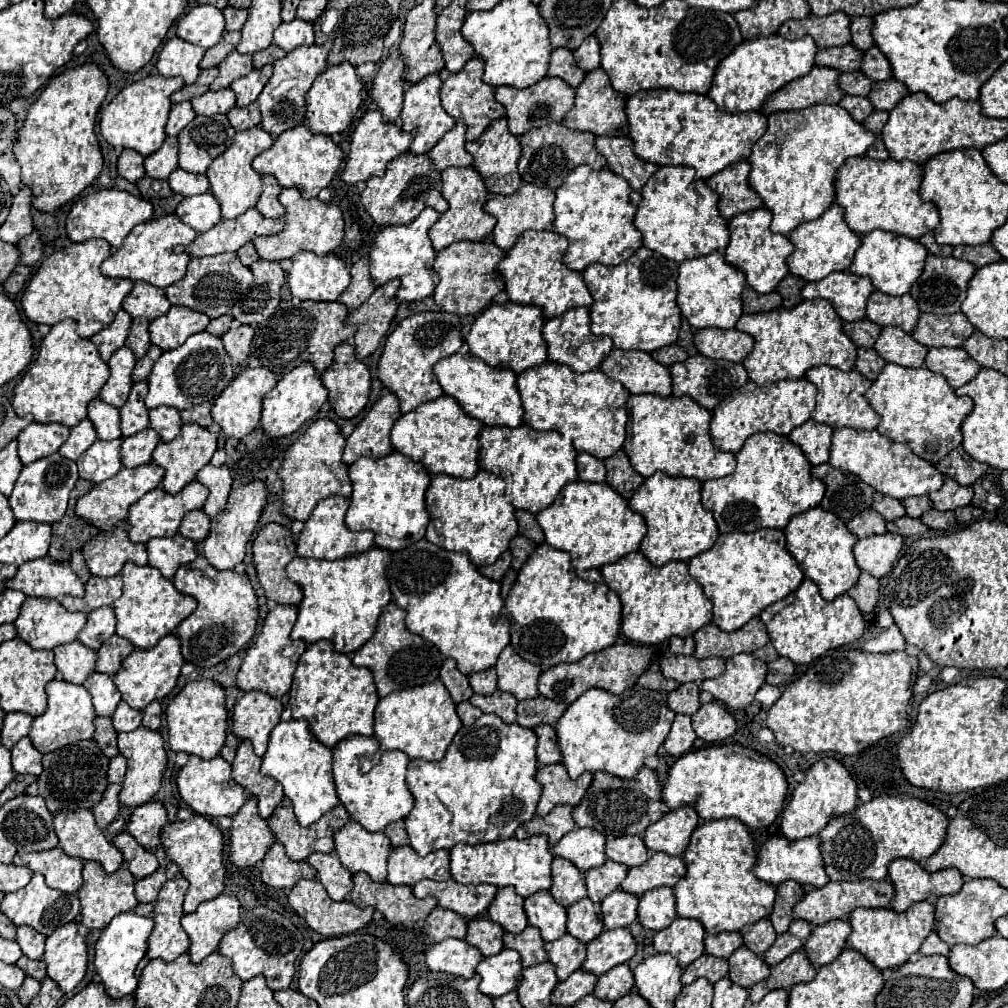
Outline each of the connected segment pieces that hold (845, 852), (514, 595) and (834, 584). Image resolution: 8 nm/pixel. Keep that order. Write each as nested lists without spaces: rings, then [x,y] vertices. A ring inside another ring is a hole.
[[[883,794],[867,804],[859,804],[853,812],[835,816],[821,830],[821,854],[825,870],[831,880],[885,880],[887,868],[897,858],[911,858],[917,862],[927,860],[941,848],[947,836],[949,818],[937,806],[907,796]]]
[[[549,544],[537,546],[525,566],[519,570],[519,578],[505,600],[503,612],[511,620],[511,646],[515,648],[515,652],[533,664],[539,664],[541,668],[551,668],[561,662],[577,662],[591,652],[599,652],[615,644],[621,632],[621,600],[605,584],[601,572],[579,572],[577,568],[573,568],[571,556],[567,552],[555,550]]]
[[[821,506],[801,512],[793,516],[791,522],[787,524],[785,536],[789,552],[803,568],[803,574],[819,586],[821,596],[825,600],[833,600],[845,594],[849,588],[853,588],[853,584],[857,584],[857,576],[861,574],[853,556],[853,546],[857,542],[857,536],[853,536],[847,524],[839,516],[833,516],[833,512],[825,512]]]

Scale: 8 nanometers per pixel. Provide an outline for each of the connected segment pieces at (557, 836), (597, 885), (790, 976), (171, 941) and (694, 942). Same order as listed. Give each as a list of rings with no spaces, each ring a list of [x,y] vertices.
[[[563,804],[563,806],[555,806],[547,816],[539,816],[541,824],[539,824],[539,832],[549,836],[549,844],[555,846],[567,832],[575,830],[575,822],[571,818],[573,806]]]
[[[607,860],[601,868],[587,870],[585,882],[587,882],[589,898],[593,902],[601,902],[603,898],[607,898],[613,890],[617,890],[621,886],[627,872],[629,872],[629,866],[617,864],[613,860]]]
[[[793,952],[783,962],[771,966],[771,974],[769,974],[769,978],[765,982],[759,982],[759,984],[751,986],[749,1000],[751,1002],[759,1002],[759,1000],[763,1000],[763,996],[767,992],[771,992],[775,988],[789,990],[795,984],[813,980],[815,976],[817,976],[817,970],[809,962],[809,958],[805,956],[805,952]]]
[[[183,876],[163,884],[159,892],[159,908],[155,904],[155,928],[149,936],[149,958],[175,960],[189,950],[189,936],[181,928],[183,918],[183,896],[189,888]]]
[[[675,918],[673,924],[655,934],[653,946],[657,952],[667,952],[681,966],[695,962],[705,952],[705,928],[699,920]]]

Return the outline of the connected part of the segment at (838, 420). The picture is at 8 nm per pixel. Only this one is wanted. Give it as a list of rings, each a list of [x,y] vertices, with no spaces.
[[[815,366],[807,370],[805,378],[817,386],[817,406],[813,410],[813,420],[829,424],[833,428],[876,429],[879,416],[873,412],[873,408],[869,408],[869,402],[865,400],[865,392],[871,388],[871,382],[867,378],[861,378],[861,372],[843,372],[835,370],[833,366]]]

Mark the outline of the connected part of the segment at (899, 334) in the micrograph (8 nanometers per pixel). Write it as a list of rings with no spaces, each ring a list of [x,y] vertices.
[[[887,326],[881,330],[877,344],[873,346],[881,358],[893,364],[901,364],[905,368],[921,368],[929,348],[913,340],[911,334],[903,332],[901,328]]]

